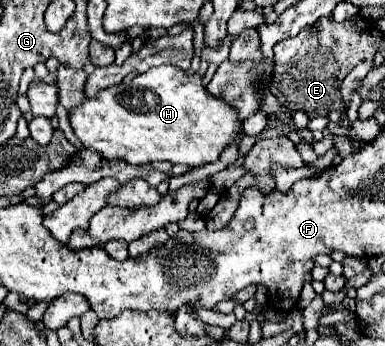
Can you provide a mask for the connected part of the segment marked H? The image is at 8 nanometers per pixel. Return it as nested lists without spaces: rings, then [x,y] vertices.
[[[169,65],[153,67],[131,79],[125,87],[125,97],[121,83],[85,99],[69,113],[69,123],[83,147],[101,153],[109,161],[123,159],[131,165],[169,161],[199,167],[215,163],[241,131],[237,111],[221,103],[221,99],[213,99],[197,73],[185,75]]]

